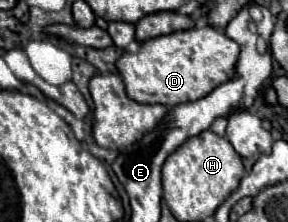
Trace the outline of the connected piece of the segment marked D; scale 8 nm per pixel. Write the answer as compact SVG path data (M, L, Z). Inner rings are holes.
M207 25L147 39L139 45L137 53L125 51L115 65L123 77L129 99L151 105L177 105L201 99L217 85L231 79L235 73L237 57L239 45L223 31Z

